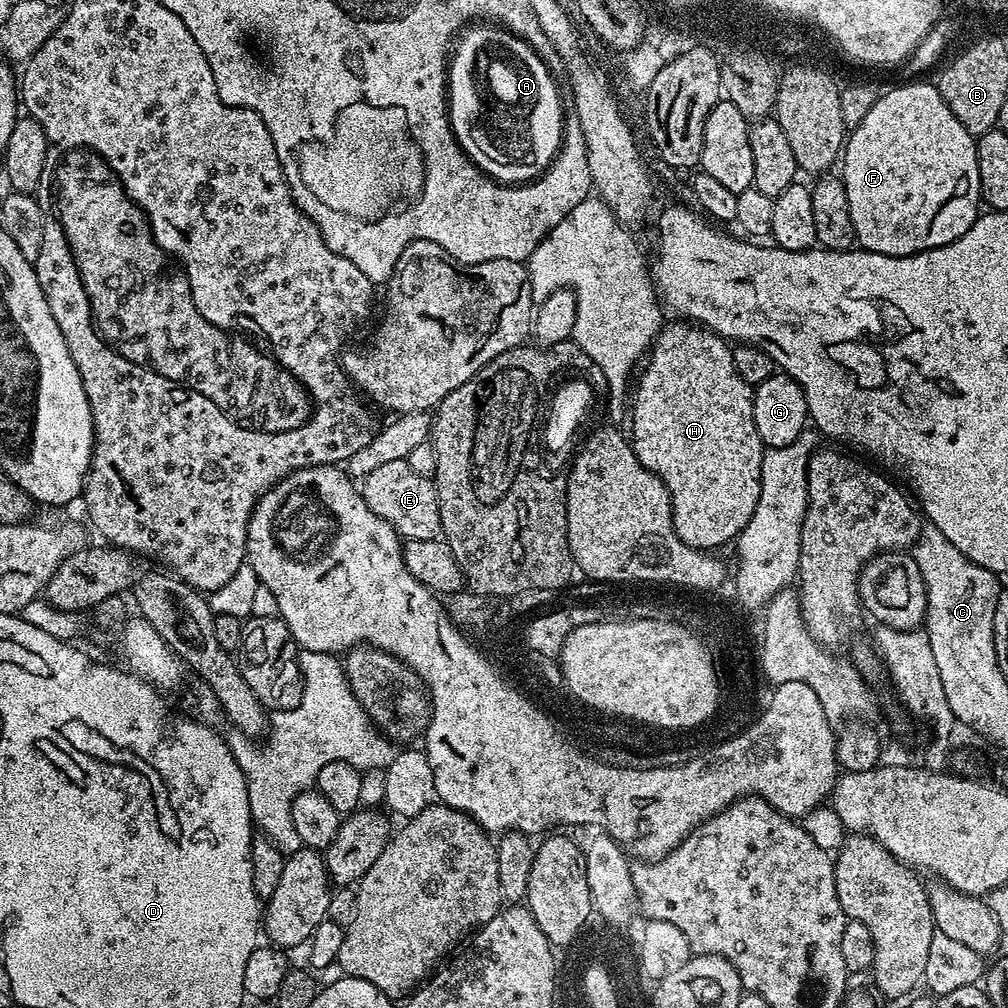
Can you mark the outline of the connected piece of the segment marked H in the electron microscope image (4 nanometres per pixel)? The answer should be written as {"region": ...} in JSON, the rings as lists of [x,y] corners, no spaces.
{"region":[[[676,322],[680,324],[665,323],[657,333],[655,340],[651,343],[650,351],[647,353],[648,365],[640,376],[640,385],[636,388],[636,401],[632,404],[632,432],[630,431],[630,443],[638,462],[646,470],[650,470],[663,482],[672,499],[672,525],[683,544],[689,544],[692,548],[701,550],[716,550],[719,544],[727,540],[735,541],[740,532],[750,522],[758,505],[760,479],[762,478],[762,458],[765,446],[762,438],[758,438],[758,426],[754,426],[754,406],[752,405],[753,385],[746,383],[742,374],[734,370],[734,358],[729,341],[723,336],[712,332],[695,322]]]}

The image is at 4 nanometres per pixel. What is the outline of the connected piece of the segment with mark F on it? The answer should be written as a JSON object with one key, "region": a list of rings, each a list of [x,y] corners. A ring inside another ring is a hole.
{"region":[[[900,84],[892,88],[888,93],[877,95],[874,106],[870,106],[866,118],[858,122],[858,126],[847,133],[846,143],[842,149],[842,164],[844,160],[844,172],[842,179],[846,186],[846,202],[850,202],[850,222],[854,222],[854,234],[856,244],[865,252],[877,252],[887,256],[913,256],[919,252],[925,252],[938,246],[946,246],[954,242],[954,238],[962,238],[970,226],[974,226],[976,217],[981,215],[982,201],[980,199],[980,179],[978,178],[978,158],[976,157],[976,141],[954,118],[950,106],[942,98],[939,87],[932,84]]]}

